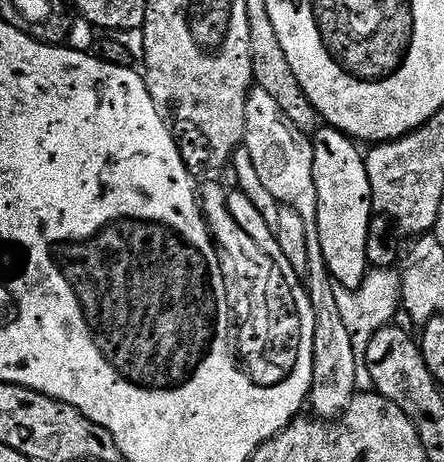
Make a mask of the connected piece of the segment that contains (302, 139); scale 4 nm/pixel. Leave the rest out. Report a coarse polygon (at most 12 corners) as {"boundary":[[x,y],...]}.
{"boundary":[[254,87],[252,176],[307,227],[318,418],[340,418],[359,362],[319,247],[312,140]]}

